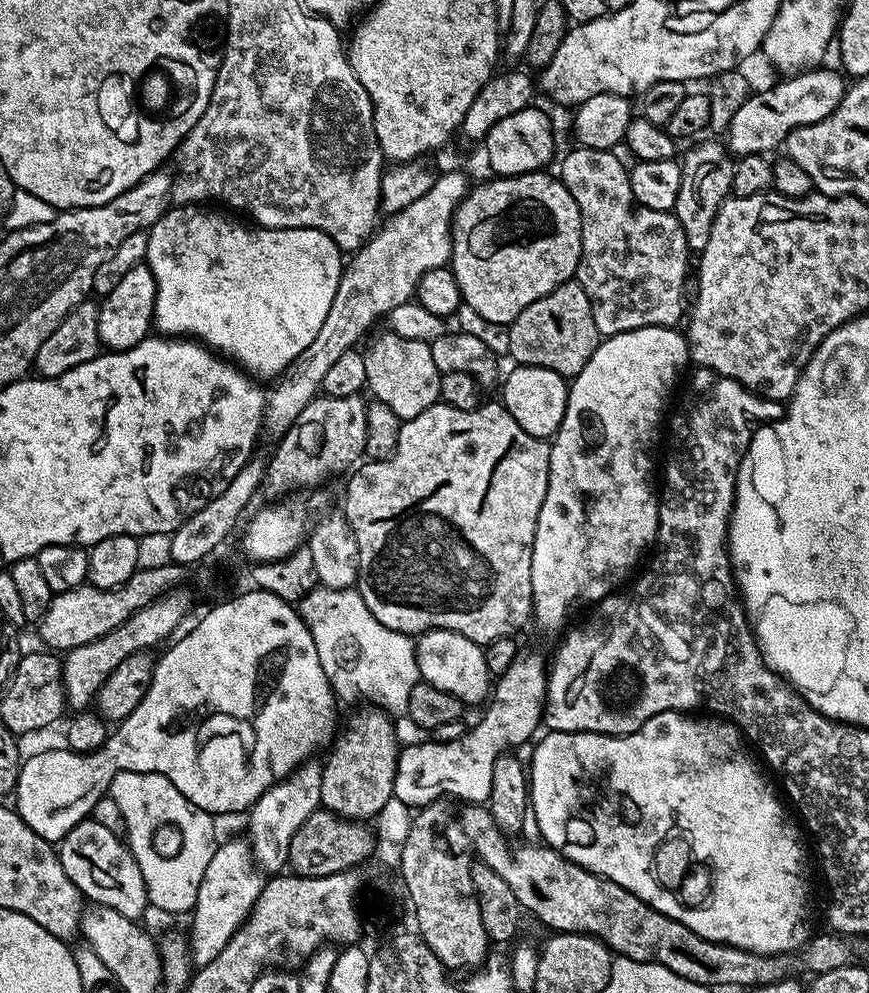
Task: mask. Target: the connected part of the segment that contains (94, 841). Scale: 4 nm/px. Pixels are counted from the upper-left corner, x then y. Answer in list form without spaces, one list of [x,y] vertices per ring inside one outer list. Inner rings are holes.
[[[91,818],[80,819],[59,842],[58,855],[62,862],[62,870],[66,870],[66,878],[74,882],[81,897],[88,899],[89,896],[93,905],[118,910],[118,914],[131,920],[136,920],[138,914],[134,909],[127,908],[116,900],[136,900],[138,907],[149,907],[146,882],[142,878],[142,870],[138,870],[138,862],[134,862],[127,843],[117,833],[106,830],[102,822]]]

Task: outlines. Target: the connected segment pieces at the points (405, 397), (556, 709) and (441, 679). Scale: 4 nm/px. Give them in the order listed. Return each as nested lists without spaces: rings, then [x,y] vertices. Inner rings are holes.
[[[384,330],[381,336],[372,340],[372,345],[364,352],[366,358],[367,391],[380,400],[401,422],[417,417],[432,404],[440,400],[441,373],[433,358],[431,345],[427,341],[402,338],[398,333]]]
[[[697,367],[695,371],[684,392],[680,413],[672,420],[664,492],[662,488],[658,496],[660,549],[652,560],[644,589],[634,593],[632,600],[621,594],[607,596],[591,609],[592,617],[585,624],[569,627],[563,633],[564,641],[557,646],[556,657],[548,668],[548,696],[544,699],[542,721],[545,729],[629,736],[658,714],[688,714],[693,711],[691,708],[709,708],[709,713],[727,718],[740,729],[748,720],[760,720],[760,692],[784,692],[789,685],[765,664],[756,645],[727,550],[736,479],[752,433],[759,425],[782,419],[786,408],[779,400],[767,400],[743,388],[734,378],[719,376],[708,368]]]
[[[436,628],[423,633],[415,647],[423,683],[438,686],[438,690],[446,690],[446,694],[454,694],[454,698],[466,706],[483,705],[489,699],[494,676],[487,668],[485,649],[481,645],[457,632]]]

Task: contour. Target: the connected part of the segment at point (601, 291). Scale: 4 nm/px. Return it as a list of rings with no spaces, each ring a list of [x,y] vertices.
[[[579,146],[573,147],[573,149],[573,152],[565,154],[564,161],[561,162],[558,179],[566,186],[566,190],[570,190],[574,202],[578,202],[578,210],[582,218],[582,254],[580,255],[578,282],[584,287],[586,294],[590,298],[590,306],[594,310],[594,326],[598,326],[601,337],[607,338],[614,334],[622,334],[639,328],[667,328],[679,325],[680,315],[682,315],[682,320],[686,312],[686,304],[684,308],[684,279],[688,276],[688,256],[690,257],[688,239],[684,233],[683,226],[680,225],[680,220],[672,212],[650,210],[637,202],[634,198],[634,190],[630,186],[629,169],[626,164],[624,168],[623,162],[615,156],[617,154],[615,151],[603,152],[602,150]]]

